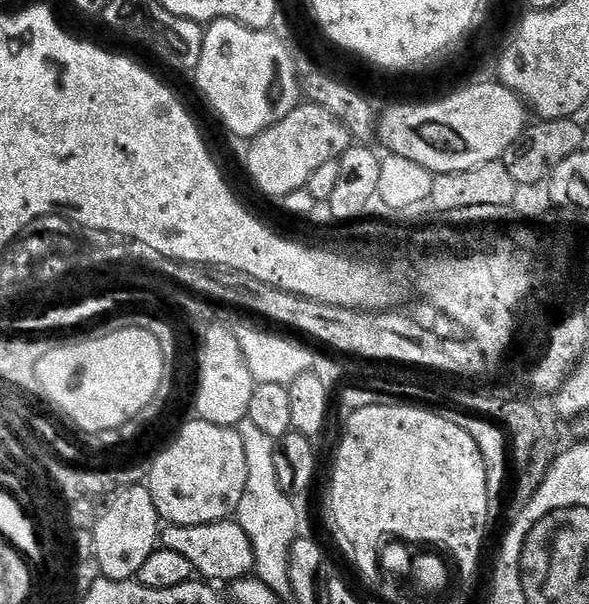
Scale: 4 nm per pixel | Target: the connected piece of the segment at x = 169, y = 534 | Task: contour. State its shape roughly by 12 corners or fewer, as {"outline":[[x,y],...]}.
{"outline":[[231,518],[164,527],[162,547],[207,582],[255,570],[249,534]]}

